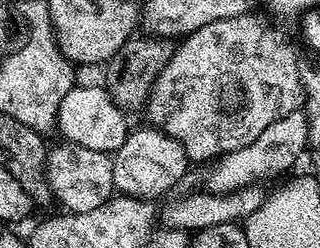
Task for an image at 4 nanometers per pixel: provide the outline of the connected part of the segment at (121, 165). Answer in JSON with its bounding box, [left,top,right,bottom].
[111,128,189,202]

